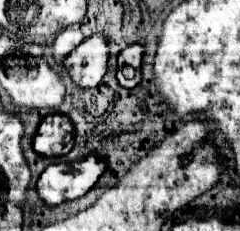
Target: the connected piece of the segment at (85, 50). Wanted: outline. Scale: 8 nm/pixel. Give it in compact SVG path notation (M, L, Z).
M94 34L86 38L74 52L64 60L64 68L72 82L80 88L96 88L104 74L108 62L108 44L104 34Z

